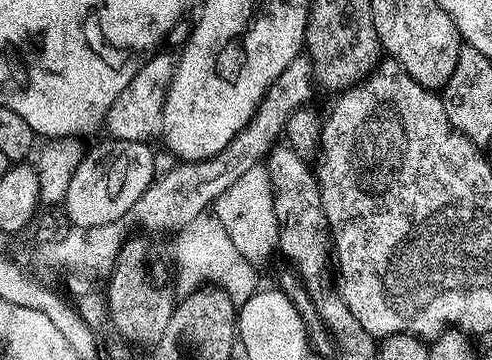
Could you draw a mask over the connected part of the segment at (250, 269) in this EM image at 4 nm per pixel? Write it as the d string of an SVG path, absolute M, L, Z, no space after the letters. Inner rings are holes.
M203 212L192 220L183 230L177 231L178 238L178 270L176 266L176 290L179 295L185 296L204 286L218 286L226 290L234 301L235 307L243 306L246 301L257 294L260 289L258 283L259 271L254 263L232 244L232 236L224 232L224 224L212 212Z

